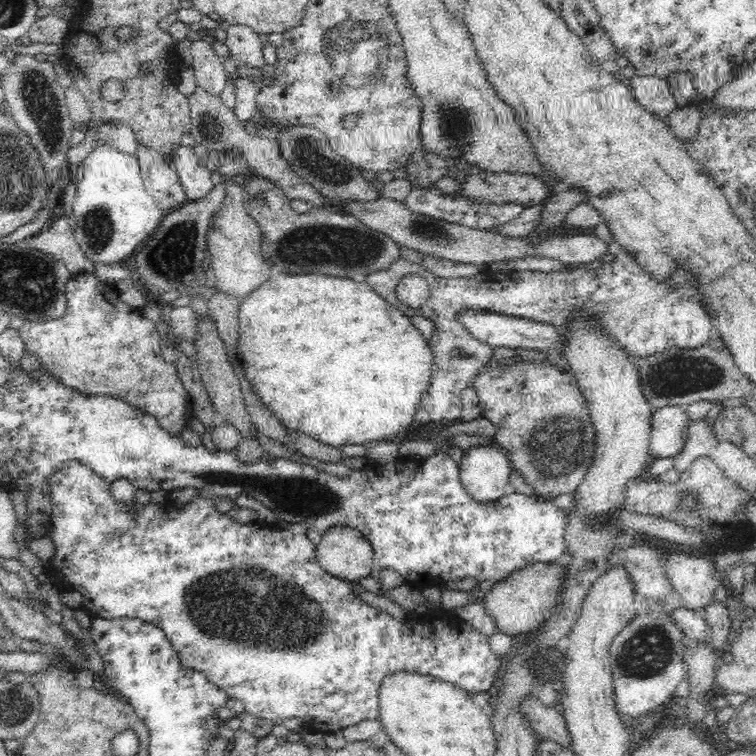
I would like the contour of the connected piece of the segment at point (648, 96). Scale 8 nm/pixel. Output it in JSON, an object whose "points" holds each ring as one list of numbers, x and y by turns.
{"points":[[634,75,630,78,628,86,643,108,658,119,665,120,678,108,673,94,670,94,670,85,666,79]]}

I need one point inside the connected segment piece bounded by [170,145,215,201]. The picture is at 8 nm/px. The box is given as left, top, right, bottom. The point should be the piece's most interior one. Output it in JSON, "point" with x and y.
{"point":[195,179]}

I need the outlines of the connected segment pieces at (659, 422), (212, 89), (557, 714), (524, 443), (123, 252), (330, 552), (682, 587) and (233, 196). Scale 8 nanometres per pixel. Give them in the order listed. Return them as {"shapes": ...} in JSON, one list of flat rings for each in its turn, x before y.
{"shapes":[[[666,405,652,414,649,450,654,458,675,457,684,446,688,433,685,428,690,418,685,408]],[[206,35,192,39,191,66,194,68,198,86,215,96,220,96,228,79,222,65,223,59,218,56,212,45,213,41]],[[530,696,523,700,521,708,536,734,556,741,564,747,570,747,571,738,562,710,558,705,550,707]],[[492,356,490,362,479,372,479,374,474,375,470,387,476,390,480,406,482,406,481,416,492,422,495,426,494,440,498,442,497,446,499,446,499,448,506,448,511,468,517,470,526,479,528,485,532,486,532,489,534,489,534,496,540,499,555,499,560,495,574,493,576,488,580,486,580,482,584,480,588,466,592,464,592,456,594,456,594,448,596,448,596,429,594,429,594,423,592,423,592,419,590,419,590,411,588,411,587,407,588,403,585,402,580,385,576,382,574,374,570,371,568,366,560,368,560,366,548,365,548,363,528,362,522,357,512,361,504,370,502,370,500,369,500,363,498,363,496,356]],[[99,139,98,145,82,161,83,176,77,183,74,204,72,204,72,222,74,225,74,237,82,247,84,255,94,262,104,264,118,264,129,266,131,256,136,252,139,244,142,244,159,225,164,212,157,206,148,193,146,193,141,168,136,156,122,153,114,147]],[[336,526,321,536,315,558,328,574,359,582,371,574,375,553,360,530]],[[669,554,663,563,665,574,675,592,680,595,685,609,704,611,710,604,716,603,715,589,721,585,720,579,724,578,724,575,716,568,712,559,686,554]],[[225,177,226,180,226,198,221,202,220,208,213,217,210,230,207,234,207,254,208,262,213,268,215,274,215,288,224,294,235,296,238,300,242,300,244,296,248,296,253,290,256,290,260,284,264,284,265,280,270,277,270,264,262,254,261,238,262,229,260,225,246,212,243,205,243,186,239,186,235,182,234,177]]]}

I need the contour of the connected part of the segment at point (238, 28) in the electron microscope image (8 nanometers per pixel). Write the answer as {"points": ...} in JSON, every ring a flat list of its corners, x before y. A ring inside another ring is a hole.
{"points":[[230,24,225,44,230,50,229,57,241,62,242,66,266,66,262,57,263,44,258,39,259,34,245,24]]}

